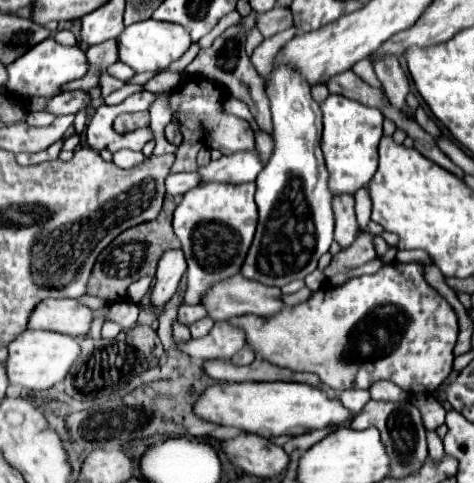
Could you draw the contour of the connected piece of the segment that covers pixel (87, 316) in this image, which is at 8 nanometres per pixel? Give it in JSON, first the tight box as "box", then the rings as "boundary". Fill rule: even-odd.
{"box":[30,298,94,336],"boundary":[[[46,298],[30,316],[30,328],[54,330],[68,336],[88,336],[94,316],[88,306],[78,300]]]}

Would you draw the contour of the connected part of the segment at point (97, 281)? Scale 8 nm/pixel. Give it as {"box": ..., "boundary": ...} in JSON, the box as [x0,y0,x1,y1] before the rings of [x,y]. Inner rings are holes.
{"box":[88,196,180,302],"boundary":[[[166,196],[158,218],[122,232],[106,250],[100,252],[100,256],[94,264],[94,270],[92,270],[92,278],[88,282],[88,294],[110,300],[110,302],[118,302],[118,300],[126,298],[126,290],[134,280],[138,280],[142,276],[154,278],[162,252],[180,248],[178,238],[172,230],[172,212],[178,206],[178,200],[180,200],[178,196]]]}

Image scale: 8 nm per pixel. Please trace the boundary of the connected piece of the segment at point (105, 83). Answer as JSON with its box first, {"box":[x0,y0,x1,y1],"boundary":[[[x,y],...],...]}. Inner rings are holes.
{"box":[102,72,126,96],"boundary":[[[102,72],[102,96],[108,96],[110,92],[114,92],[114,90],[118,90],[122,86],[126,86],[126,82],[122,82],[118,78],[112,78],[106,72]]]}

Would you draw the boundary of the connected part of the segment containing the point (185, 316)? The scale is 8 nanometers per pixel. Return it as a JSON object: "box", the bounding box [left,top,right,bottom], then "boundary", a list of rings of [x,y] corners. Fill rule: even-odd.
{"box":[178,302,206,324],"boundary":[[[180,302],[180,306],[178,306],[178,320],[182,322],[182,324],[192,324],[192,322],[196,322],[196,320],[200,320],[200,318],[204,318],[206,316],[206,310],[204,310],[204,306],[202,304],[194,304],[194,306],[190,306],[190,304],[184,304],[184,302]]]}

